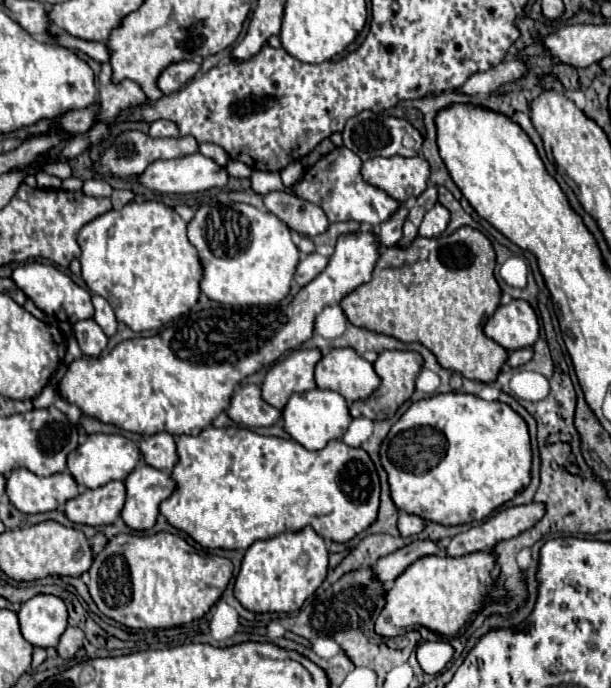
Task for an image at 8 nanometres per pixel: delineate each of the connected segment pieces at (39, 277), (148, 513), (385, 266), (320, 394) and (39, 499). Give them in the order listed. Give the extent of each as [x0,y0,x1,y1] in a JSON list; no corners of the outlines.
[[13,262,93,324],[121,462,175,530],[341,226,507,384],[283,388,351,450],[7,468,79,514]]

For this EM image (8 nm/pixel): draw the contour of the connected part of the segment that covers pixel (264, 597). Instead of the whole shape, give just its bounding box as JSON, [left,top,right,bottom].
[235,528,329,612]

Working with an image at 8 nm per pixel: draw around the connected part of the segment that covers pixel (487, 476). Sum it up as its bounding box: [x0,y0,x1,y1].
[381,392,533,526]

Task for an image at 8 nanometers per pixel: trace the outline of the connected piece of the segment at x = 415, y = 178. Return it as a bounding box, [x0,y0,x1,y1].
[361,158,429,202]

